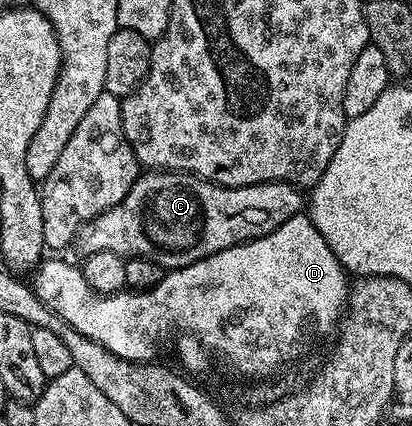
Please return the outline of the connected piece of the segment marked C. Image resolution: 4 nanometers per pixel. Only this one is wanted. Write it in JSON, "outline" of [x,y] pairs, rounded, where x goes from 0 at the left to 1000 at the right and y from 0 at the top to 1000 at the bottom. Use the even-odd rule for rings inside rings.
{"outline":[[[345,404],[320,432],[311,460],[216,523],[204,540],[209,568],[228,587],[272,587],[299,601],[379,610],[396,629],[454,624],[488,606],[515,601],[544,582],[607,568],[658,549],[680,526],[735,500],[738,455],[701,427],[643,427],[619,437],[524,437],[495,418],[439,404]]]}

